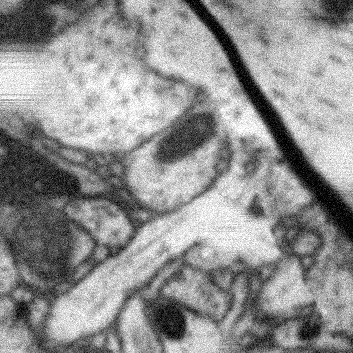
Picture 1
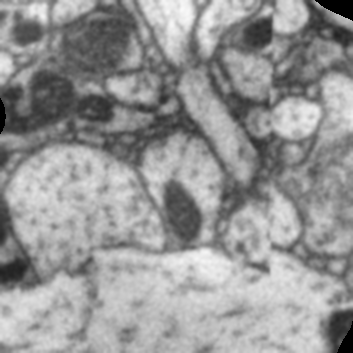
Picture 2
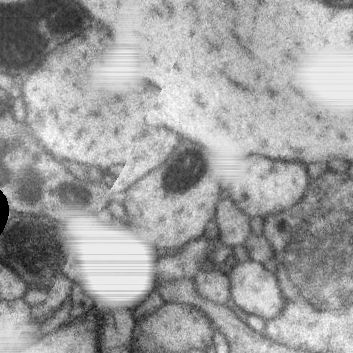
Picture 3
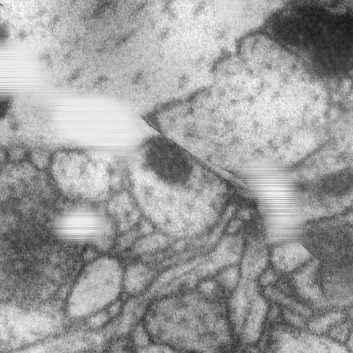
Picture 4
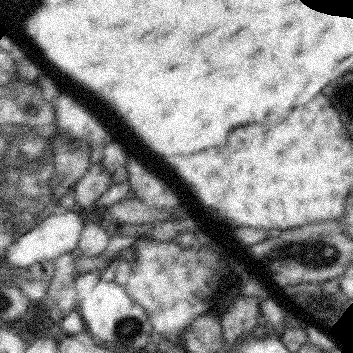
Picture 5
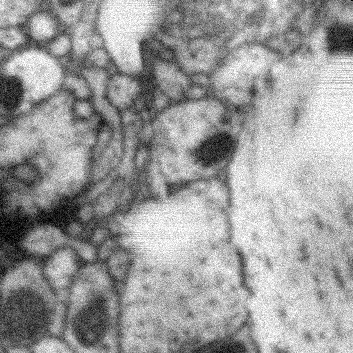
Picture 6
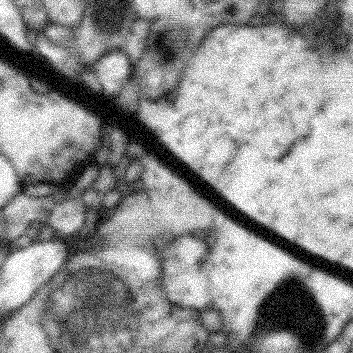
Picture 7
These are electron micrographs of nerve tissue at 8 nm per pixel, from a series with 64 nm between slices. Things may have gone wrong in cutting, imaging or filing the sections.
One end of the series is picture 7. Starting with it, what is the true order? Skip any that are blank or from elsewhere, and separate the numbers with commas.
7, 6, 5, 4, 3, 2, 1

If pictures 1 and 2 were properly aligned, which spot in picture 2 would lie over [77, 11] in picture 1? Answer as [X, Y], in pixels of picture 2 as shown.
[24, 266]

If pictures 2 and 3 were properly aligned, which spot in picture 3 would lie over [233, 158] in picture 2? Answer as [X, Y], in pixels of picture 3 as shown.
[200, 246]

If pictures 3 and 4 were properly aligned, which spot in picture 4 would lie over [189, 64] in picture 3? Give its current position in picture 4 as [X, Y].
[141, 40]

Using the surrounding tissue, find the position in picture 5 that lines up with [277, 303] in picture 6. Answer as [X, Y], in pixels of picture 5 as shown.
[281, 84]

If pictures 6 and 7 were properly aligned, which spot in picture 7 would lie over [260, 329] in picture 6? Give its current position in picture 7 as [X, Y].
[339, 103]

